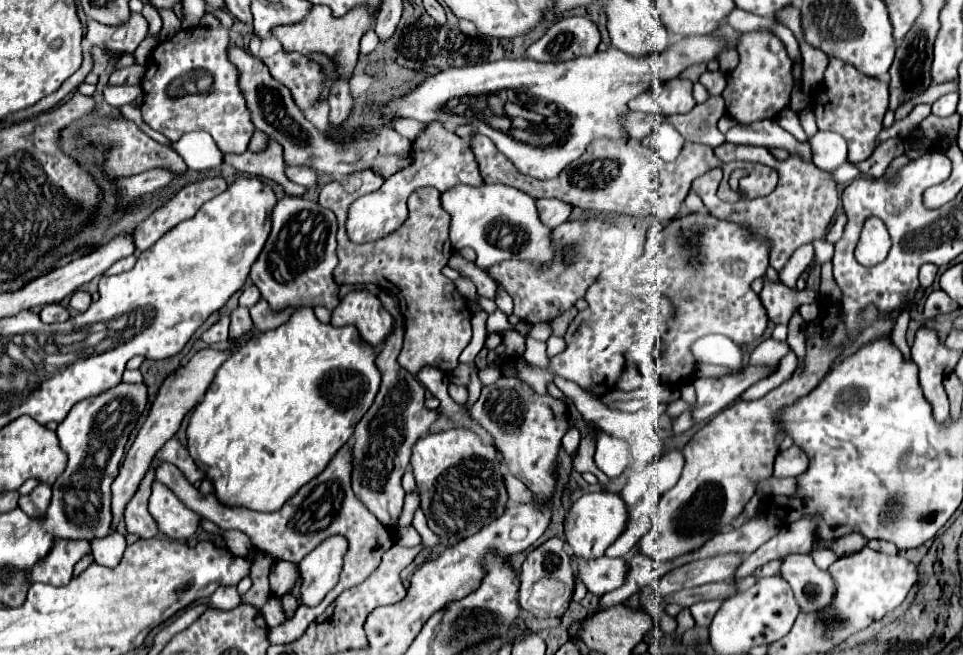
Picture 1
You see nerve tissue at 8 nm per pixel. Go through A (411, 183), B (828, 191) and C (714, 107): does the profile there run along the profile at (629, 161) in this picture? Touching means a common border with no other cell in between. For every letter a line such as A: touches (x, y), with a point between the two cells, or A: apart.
A: touches (475, 160)
B: touches (702, 174)
C: touches (700, 143)

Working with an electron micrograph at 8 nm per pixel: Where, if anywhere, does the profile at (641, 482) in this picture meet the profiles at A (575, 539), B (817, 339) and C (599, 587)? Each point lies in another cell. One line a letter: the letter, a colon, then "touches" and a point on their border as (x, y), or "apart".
A: touches (625, 527)
B: touches (663, 494)
C: touches (614, 557)

